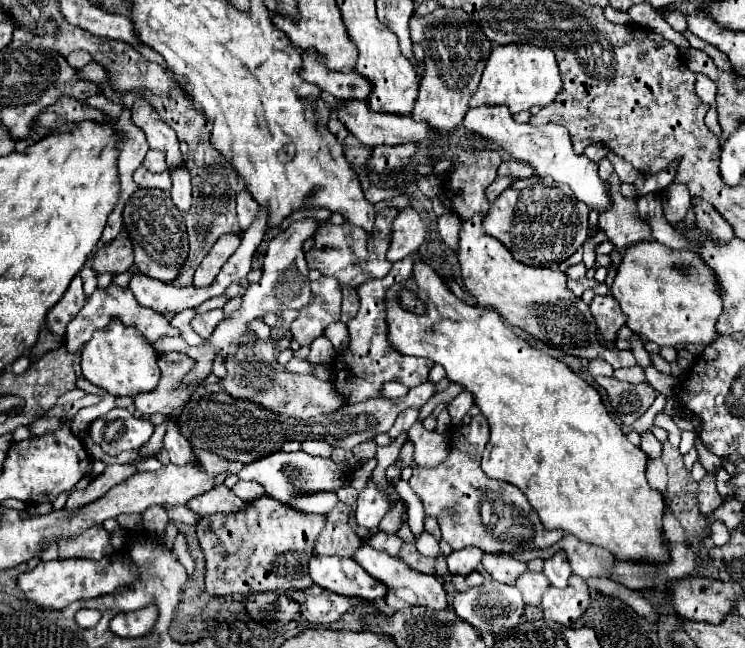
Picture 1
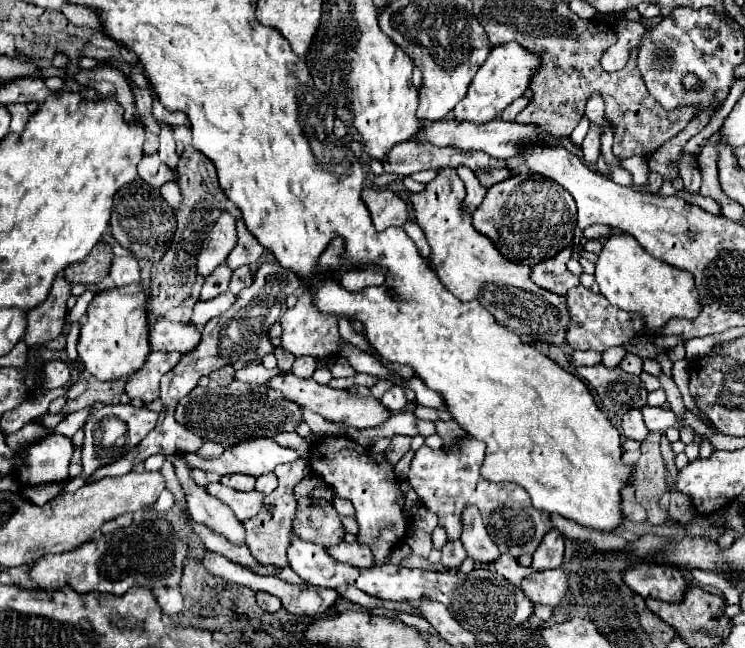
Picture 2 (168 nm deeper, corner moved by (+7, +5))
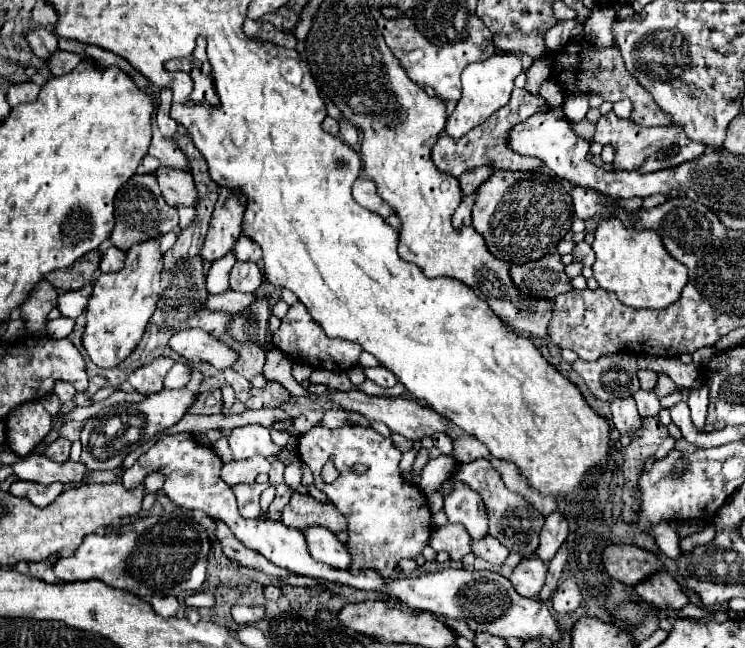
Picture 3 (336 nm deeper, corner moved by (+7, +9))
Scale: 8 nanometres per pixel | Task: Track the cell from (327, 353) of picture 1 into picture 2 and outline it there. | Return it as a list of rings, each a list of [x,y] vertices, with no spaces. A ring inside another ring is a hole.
[[[301,356],[301,358],[295,358],[291,372],[293,372],[297,378],[311,378],[313,372],[315,372],[315,368],[317,368],[315,358],[311,358],[311,356]]]

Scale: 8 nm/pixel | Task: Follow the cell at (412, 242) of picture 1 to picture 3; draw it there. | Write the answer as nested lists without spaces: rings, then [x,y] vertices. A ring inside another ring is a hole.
[[[357,178],[353,184],[353,198],[357,204],[361,204],[363,208],[379,214],[381,218],[387,218],[393,214],[393,208],[383,202],[383,198],[377,194],[377,186],[375,182],[367,180],[367,178]]]

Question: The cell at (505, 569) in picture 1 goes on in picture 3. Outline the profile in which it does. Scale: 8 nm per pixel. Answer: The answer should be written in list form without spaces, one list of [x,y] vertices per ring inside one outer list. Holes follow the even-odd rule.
[[[459,486],[445,498],[445,514],[449,522],[459,522],[465,526],[473,540],[481,540],[489,534],[487,514],[483,500],[469,486]]]

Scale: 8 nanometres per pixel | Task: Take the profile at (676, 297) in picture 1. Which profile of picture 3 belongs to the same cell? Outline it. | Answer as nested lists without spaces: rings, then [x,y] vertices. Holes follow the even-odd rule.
[[[611,216],[611,218],[603,218],[595,230],[595,242],[591,244],[591,248],[595,250],[595,264],[593,264],[593,278],[599,282],[599,286],[607,292],[617,294],[617,298],[631,308],[667,308],[669,304],[675,304],[681,296],[683,286],[687,284],[687,266],[677,262],[675,258],[671,258],[671,254],[667,254],[667,250],[661,244],[659,234],[655,234],[653,230],[627,230],[619,218]]]

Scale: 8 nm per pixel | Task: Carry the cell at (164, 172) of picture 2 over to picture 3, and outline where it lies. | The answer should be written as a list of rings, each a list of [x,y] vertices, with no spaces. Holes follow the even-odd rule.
[[[161,166],[155,172],[155,178],[161,186],[163,198],[171,204],[183,204],[183,206],[193,206],[197,200],[197,190],[193,186],[193,178],[187,170],[177,170],[177,168],[167,168]]]

